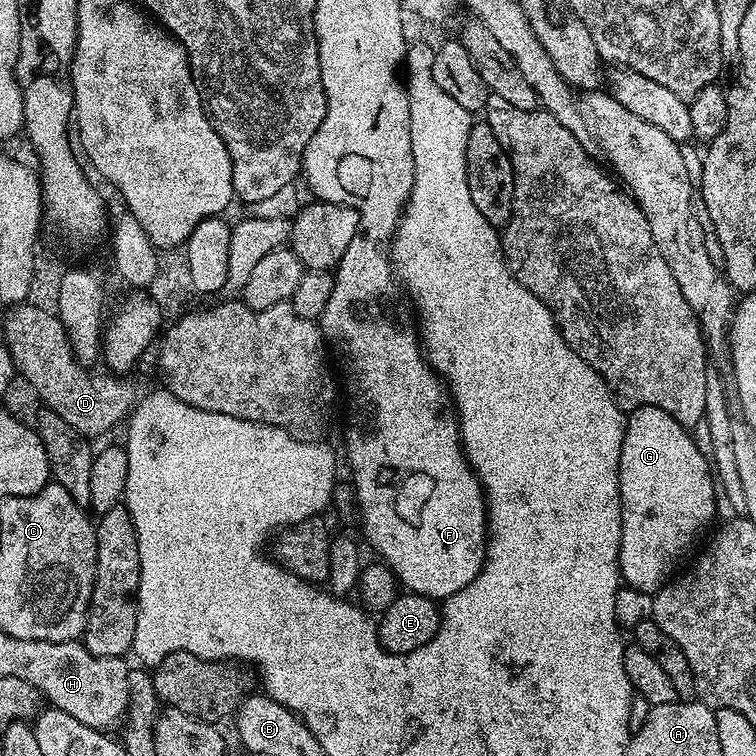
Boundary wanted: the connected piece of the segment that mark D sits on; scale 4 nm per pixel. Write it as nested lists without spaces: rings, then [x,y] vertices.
[[[21,302],[7,309],[8,317],[4,320],[4,336],[2,343],[8,348],[12,355],[12,367],[17,373],[24,375],[24,380],[36,391],[36,396],[41,400],[47,411],[58,414],[65,422],[70,422],[78,434],[89,438],[100,436],[108,432],[116,423],[127,421],[130,413],[138,403],[136,388],[120,374],[113,374],[111,371],[103,370],[97,376],[91,376],[89,369],[79,364],[74,358],[74,350],[70,346],[70,338],[66,338],[66,330],[62,326],[60,317],[55,311],[44,308],[35,308],[32,302]]]

